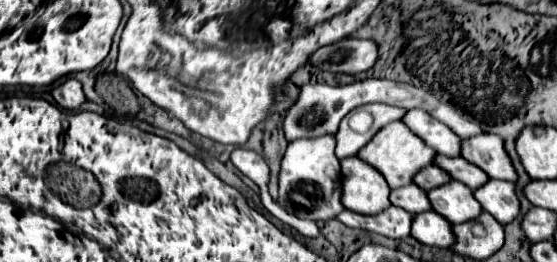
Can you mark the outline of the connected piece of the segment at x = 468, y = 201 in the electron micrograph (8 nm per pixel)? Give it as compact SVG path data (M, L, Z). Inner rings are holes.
M451 180L427 194L433 210L447 218L451 224L461 224L481 214L481 204L473 198L473 190L465 184Z

